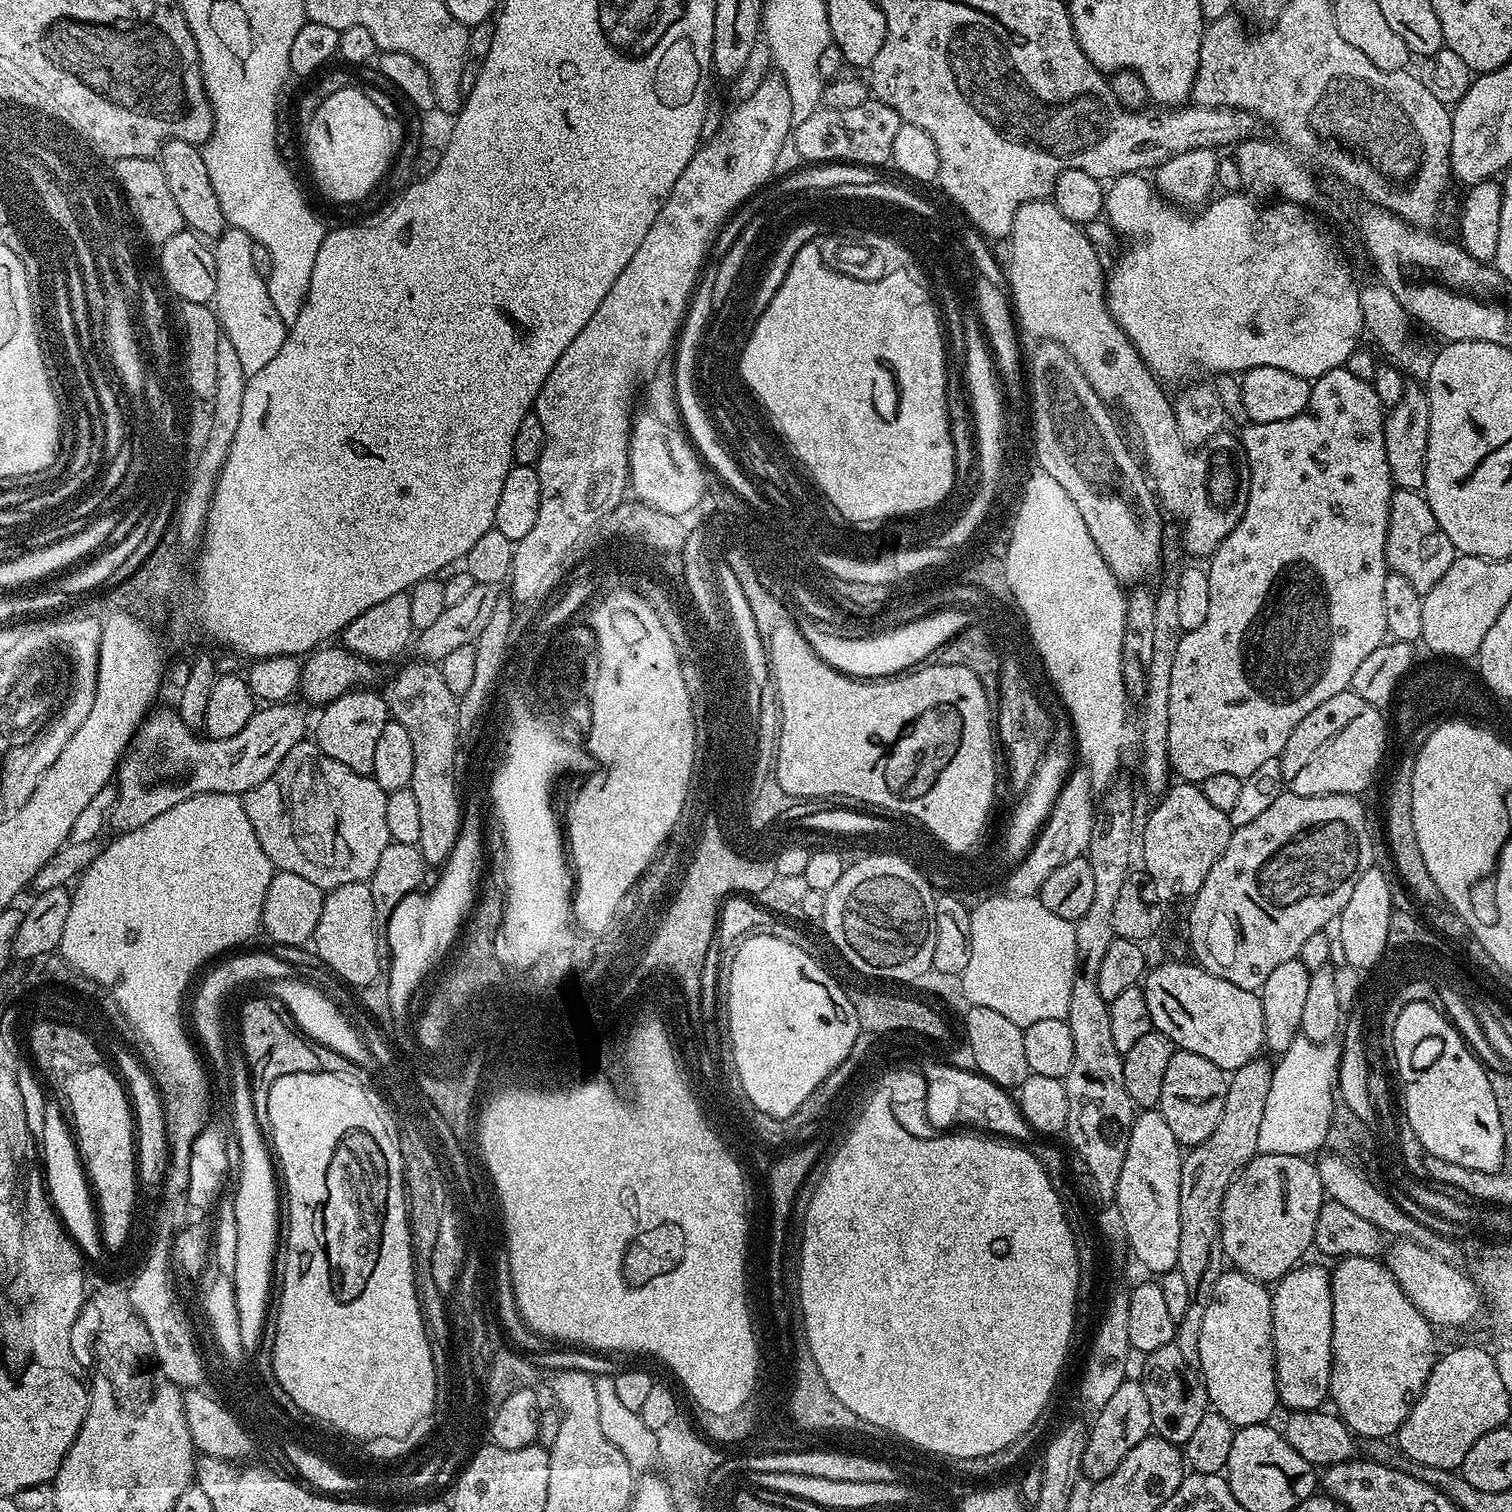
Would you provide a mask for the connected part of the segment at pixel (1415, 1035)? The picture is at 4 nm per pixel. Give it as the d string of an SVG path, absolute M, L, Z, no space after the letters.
M1424 1004L1410 1006L1398 1014L1390 1039L1396 1055L1398 1080L1404 1083L1404 1117L1417 1135L1423 1151L1446 1162L1458 1162L1466 1170L1499 1172L1504 1165L1504 1127L1498 1102L1490 1084L1484 1084L1472 1056L1460 1048L1452 1028Z

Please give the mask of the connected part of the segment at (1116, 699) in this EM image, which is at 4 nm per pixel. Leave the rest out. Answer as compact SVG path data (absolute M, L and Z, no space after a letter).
M1037 476L1036 480L1031 480L1027 491L1029 493L1026 499L1015 509L1011 523L1012 536L1006 540L1008 553L1002 558L1002 564L1007 571L1007 589L1012 592L1016 603L1023 605L1023 611L1027 613L1028 620L1031 620L1036 644L1039 644L1040 651L1044 653L1044 658L1048 660L1048 667L1052 670L1050 678L1054 678L1054 682L1060 685L1056 696L1065 704L1061 705L1066 709L1069 720L1072 721L1074 744L1078 749L1079 759L1080 756L1084 759L1081 761L1083 767L1088 769L1088 777L1092 779L1093 789L1100 790L1113 783L1115 776L1112 775L1115 774L1116 767L1120 764L1120 751L1124 748L1124 719L1128 716L1128 704L1130 704L1129 697L1124 695L1124 675L1122 674L1122 634L1126 626L1126 610L1128 609L1126 592L1120 581L1114 578L1114 574L1106 566L1098 546L1094 546L1094 538L1090 538L1090 532L1086 530L1086 522L1082 522L1082 514L1078 514L1078 506L1070 502L1070 494L1060 491L1048 476Z

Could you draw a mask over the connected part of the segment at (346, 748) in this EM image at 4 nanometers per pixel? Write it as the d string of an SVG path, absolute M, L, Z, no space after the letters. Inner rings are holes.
M353 690L342 694L338 699L323 705L320 721L315 721L314 742L334 762L342 762L342 766L350 766L363 776L374 770L374 750L378 746L378 737L382 734L382 726L390 719L388 701L383 695L372 690Z

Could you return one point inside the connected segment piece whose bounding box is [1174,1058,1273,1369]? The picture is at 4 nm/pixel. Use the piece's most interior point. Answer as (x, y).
(1206, 1171)

